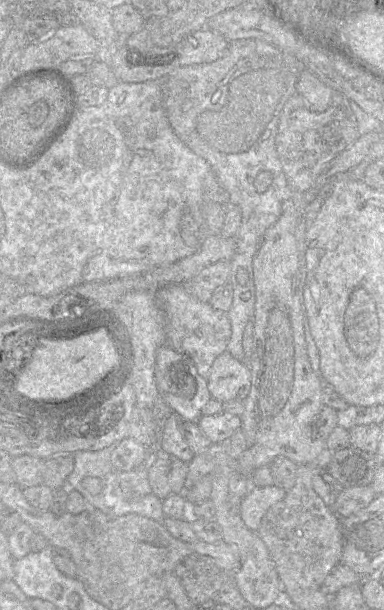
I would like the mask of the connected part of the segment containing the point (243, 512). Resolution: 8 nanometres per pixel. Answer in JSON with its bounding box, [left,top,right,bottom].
[240,485,286,533]

